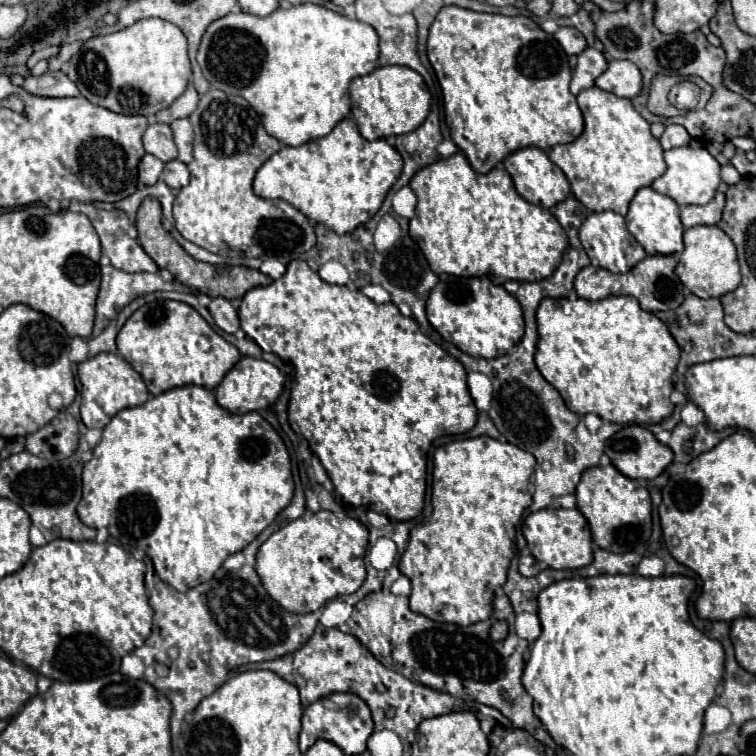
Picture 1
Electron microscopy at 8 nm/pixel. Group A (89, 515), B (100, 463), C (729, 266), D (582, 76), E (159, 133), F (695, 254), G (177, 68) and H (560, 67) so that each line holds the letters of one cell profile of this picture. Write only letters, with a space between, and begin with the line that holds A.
A B
C F
D
E
G
H

